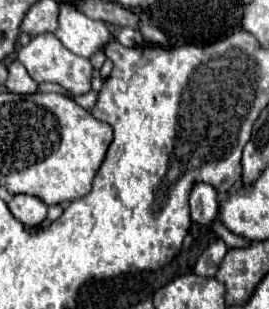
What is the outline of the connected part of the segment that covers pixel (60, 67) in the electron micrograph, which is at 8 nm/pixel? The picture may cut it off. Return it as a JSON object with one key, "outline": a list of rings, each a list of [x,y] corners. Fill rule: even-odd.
{"outline":[[[43,33],[33,37],[27,45],[19,47],[17,51],[17,59],[25,65],[29,77],[37,83],[41,81],[51,81],[51,83],[59,83],[65,89],[73,91],[75,95],[83,95],[91,91],[91,79],[93,79],[93,65],[89,59],[83,59],[71,51],[67,51],[63,47],[63,43],[53,35],[53,33]]]}

